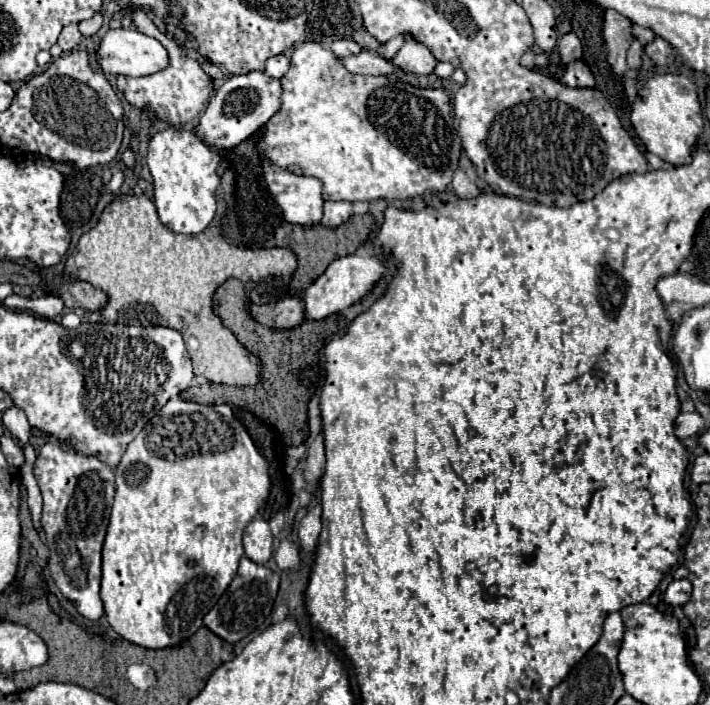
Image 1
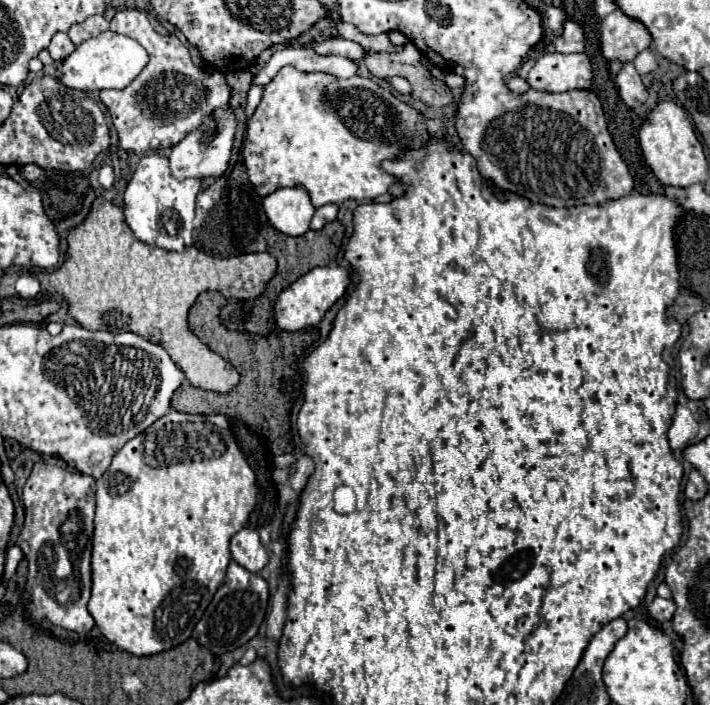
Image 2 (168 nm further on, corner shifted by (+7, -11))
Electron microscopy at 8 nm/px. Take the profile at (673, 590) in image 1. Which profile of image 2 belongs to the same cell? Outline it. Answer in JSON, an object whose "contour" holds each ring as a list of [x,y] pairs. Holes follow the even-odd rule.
{"contour":[[[655,598],[649,606],[649,614],[659,620],[659,622],[665,622],[665,620],[671,620],[673,614],[675,614],[675,602],[673,600],[665,600],[665,598]]]}

